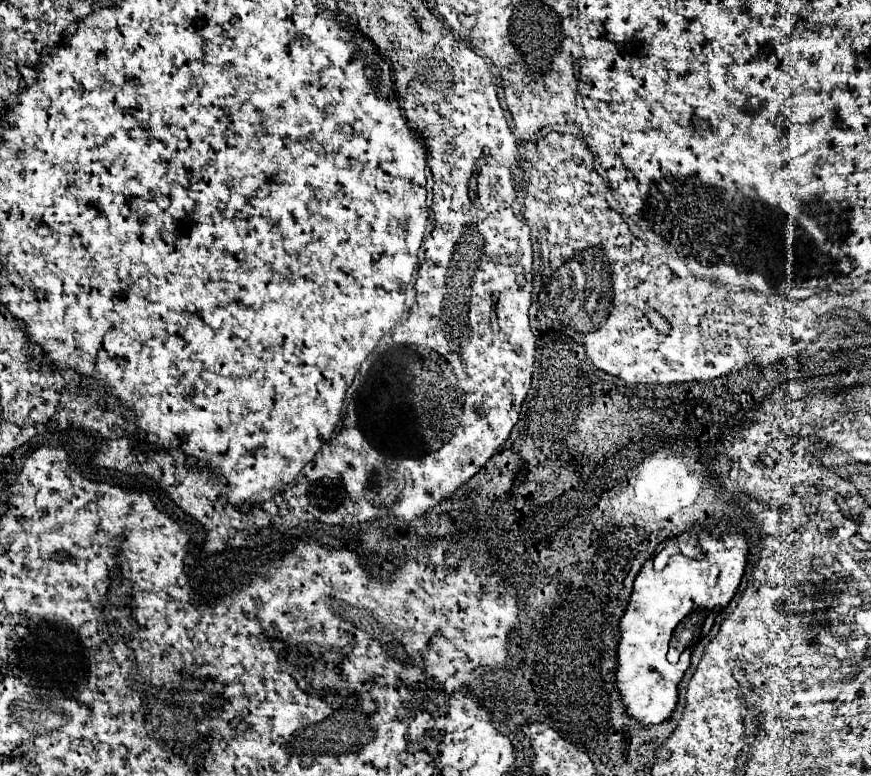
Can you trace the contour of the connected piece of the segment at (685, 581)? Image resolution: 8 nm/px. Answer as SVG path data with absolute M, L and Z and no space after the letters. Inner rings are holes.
M715 519L713 531L695 527L695 529L679 533L677 537L669 537L657 547L655 555L661 553L669 543L679 545L679 551L669 557L669 561L663 569L655 569L653 559L643 563L643 567L635 579L635 585L633 585L629 607L621 619L617 689L623 697L627 713L643 725L661 723L673 713L673 709L677 705L677 685L691 665L693 647L695 647L695 643L699 643L703 639L703 635L709 635L717 615L723 611L723 607L729 605L729 601L737 593L737 587L739 587L741 577L745 573L747 555L749 555L749 537L731 519ZM671 639L689 639L687 641L689 645L681 651L681 657L677 663L667 661Z

